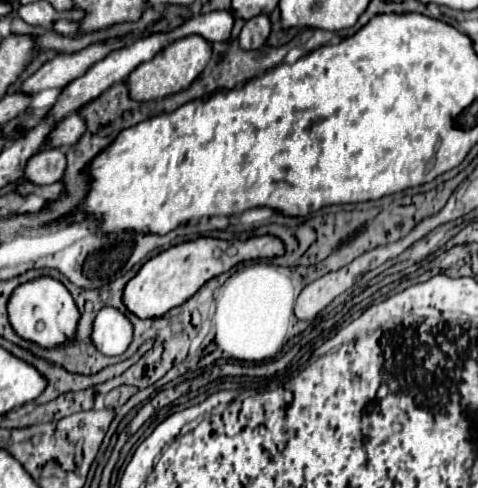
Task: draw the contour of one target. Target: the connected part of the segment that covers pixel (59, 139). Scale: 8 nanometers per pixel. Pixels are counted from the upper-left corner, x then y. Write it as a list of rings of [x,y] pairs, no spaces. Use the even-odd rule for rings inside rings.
[[[70,113],[66,115],[60,123],[54,125],[54,129],[48,135],[46,147],[70,147],[74,145],[74,141],[78,141],[78,137],[82,135],[82,117],[78,117],[78,113]]]

